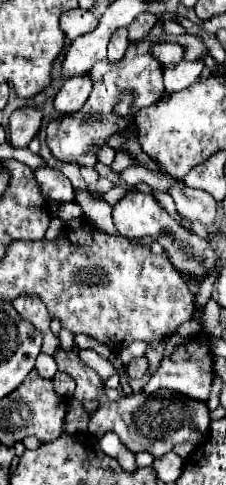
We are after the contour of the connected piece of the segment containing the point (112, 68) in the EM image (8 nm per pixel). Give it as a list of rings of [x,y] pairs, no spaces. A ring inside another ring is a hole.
[[[158,20],[142,40],[130,42],[130,46],[126,50],[126,56],[120,64],[108,64],[108,60],[100,60],[92,66],[92,70],[88,72],[88,76],[92,80],[92,94],[86,100],[84,108],[76,114],[62,116],[62,118],[52,120],[48,124],[48,130],[46,130],[48,146],[58,160],[76,162],[80,166],[94,168],[94,164],[98,162],[96,150],[106,144],[108,136],[116,134],[120,128],[124,128],[124,124],[128,124],[128,120],[120,120],[120,116],[116,116],[112,112],[116,100],[120,98],[120,92],[124,92],[124,90],[134,90],[136,92],[136,102],[134,102],[136,110],[146,108],[148,104],[154,104],[164,94],[164,84],[162,84],[164,66],[150,52],[156,44],[162,44],[164,36],[166,36],[164,22]]]

